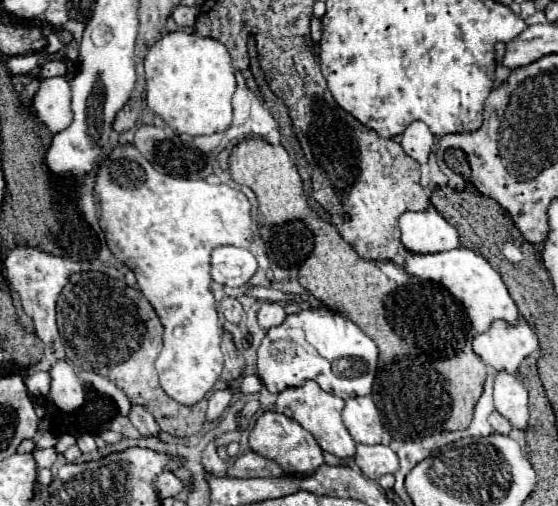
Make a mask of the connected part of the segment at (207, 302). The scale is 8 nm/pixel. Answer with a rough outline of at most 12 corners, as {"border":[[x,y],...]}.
{"border":[[132,144],[100,164],[112,256],[164,326],[164,392],[224,367],[216,246],[250,250],[248,198],[160,174]]}

